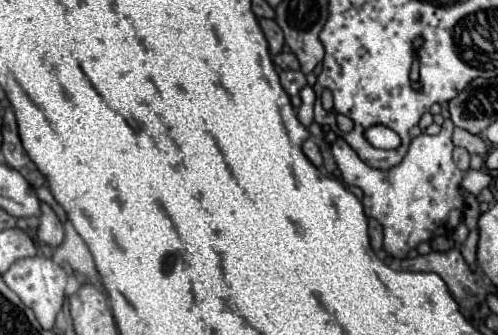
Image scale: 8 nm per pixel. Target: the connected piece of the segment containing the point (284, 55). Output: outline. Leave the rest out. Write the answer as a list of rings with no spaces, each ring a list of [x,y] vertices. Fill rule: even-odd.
[[[284,47],[284,51],[274,57],[274,65],[278,65],[280,69],[292,69],[292,71],[300,69],[300,63],[298,63],[296,55],[292,55],[292,51],[288,47]]]

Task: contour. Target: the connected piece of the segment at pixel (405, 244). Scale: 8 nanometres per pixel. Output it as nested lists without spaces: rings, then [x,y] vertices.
[[[446,119],[438,135],[432,137],[428,133],[420,133],[412,139],[402,163],[388,171],[368,167],[344,139],[338,139],[332,145],[334,159],[342,171],[342,181],[346,185],[358,185],[364,191],[364,211],[384,227],[384,249],[392,257],[404,259],[420,243],[430,243],[434,237],[446,235],[450,221],[452,231],[462,223],[464,197],[460,183],[464,173],[452,159],[452,129],[452,121]]]

